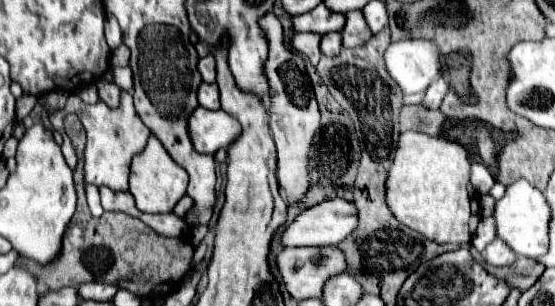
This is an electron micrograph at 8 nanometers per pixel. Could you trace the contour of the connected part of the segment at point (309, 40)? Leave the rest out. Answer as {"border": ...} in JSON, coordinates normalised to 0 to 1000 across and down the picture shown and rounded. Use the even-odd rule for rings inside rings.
{"border":[[[533,108],[533,114],[526,114],[526,127],[523,127],[519,147],[523,147],[523,160],[530,173],[541,173],[562,212],[569,212],[573,193],[577,193],[573,141],[577,141],[577,114],[566,114],[566,108]]]}

